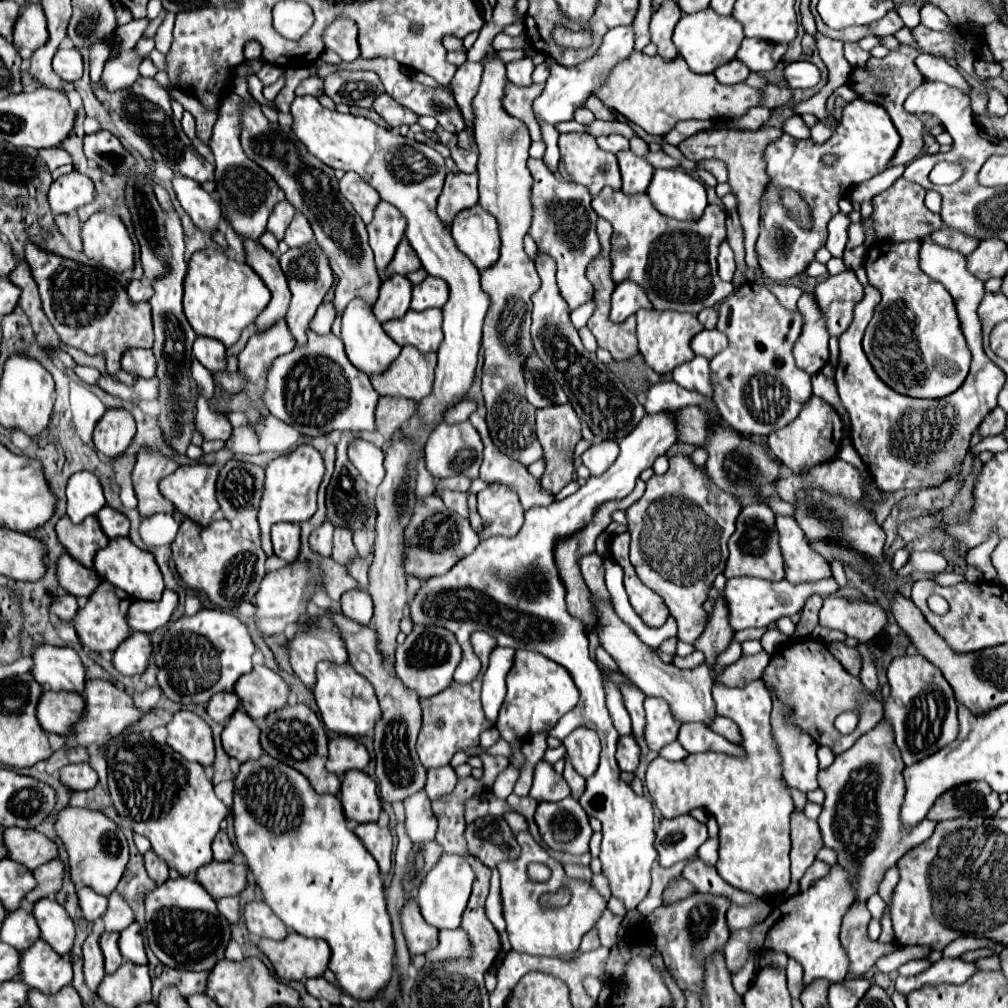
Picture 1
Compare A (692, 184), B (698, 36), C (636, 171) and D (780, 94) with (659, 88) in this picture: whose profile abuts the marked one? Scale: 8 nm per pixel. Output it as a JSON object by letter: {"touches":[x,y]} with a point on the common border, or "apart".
{"A":"apart","B":{"touches":[690,68]},"C":"apart","D":{"touches":[760,95]}}

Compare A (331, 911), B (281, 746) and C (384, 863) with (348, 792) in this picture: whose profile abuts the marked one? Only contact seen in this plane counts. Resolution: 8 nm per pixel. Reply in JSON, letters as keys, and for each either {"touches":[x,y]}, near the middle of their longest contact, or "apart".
{"A":{"touches":[343,811]},"B":{"touches":[340,785]},"C":{"touches":[366,822]}}

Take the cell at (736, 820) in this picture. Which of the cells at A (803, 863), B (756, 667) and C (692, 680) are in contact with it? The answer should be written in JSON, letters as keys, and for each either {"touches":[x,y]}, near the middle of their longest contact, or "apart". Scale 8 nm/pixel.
{"A":{"touches":[791,844]},"B":{"touches":[736,685]},"C":{"touches":[713,699]}}

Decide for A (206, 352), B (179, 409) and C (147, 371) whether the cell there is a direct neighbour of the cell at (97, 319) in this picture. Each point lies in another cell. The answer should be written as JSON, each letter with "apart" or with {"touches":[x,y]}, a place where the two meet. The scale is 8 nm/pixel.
{"A":"apart","B":{"touches":[152,324]},"C":{"touches":[129,349]}}

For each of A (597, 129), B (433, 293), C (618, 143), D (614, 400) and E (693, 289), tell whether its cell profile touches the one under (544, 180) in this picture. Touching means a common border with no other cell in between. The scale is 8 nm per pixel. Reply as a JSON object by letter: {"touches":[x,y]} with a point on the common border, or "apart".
{"A":"apart","B":"apart","C":"apart","D":{"touches":[555,279]},"E":{"touches":[592,207]}}

